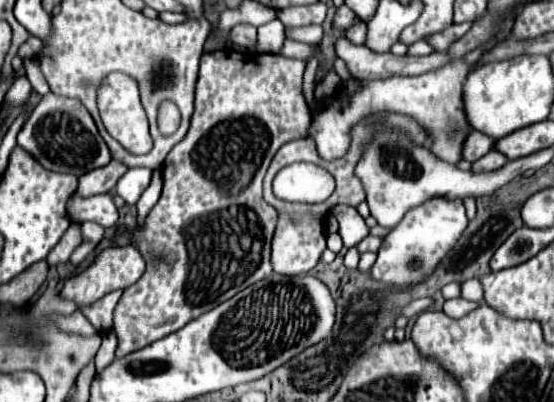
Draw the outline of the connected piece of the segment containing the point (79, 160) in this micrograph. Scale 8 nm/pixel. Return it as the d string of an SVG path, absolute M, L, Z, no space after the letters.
M55 94L43 96L43 100L31 112L21 132L17 134L17 146L29 152L43 168L63 174L83 176L85 172L111 162L109 146L101 138L91 114L83 108L81 100Z

